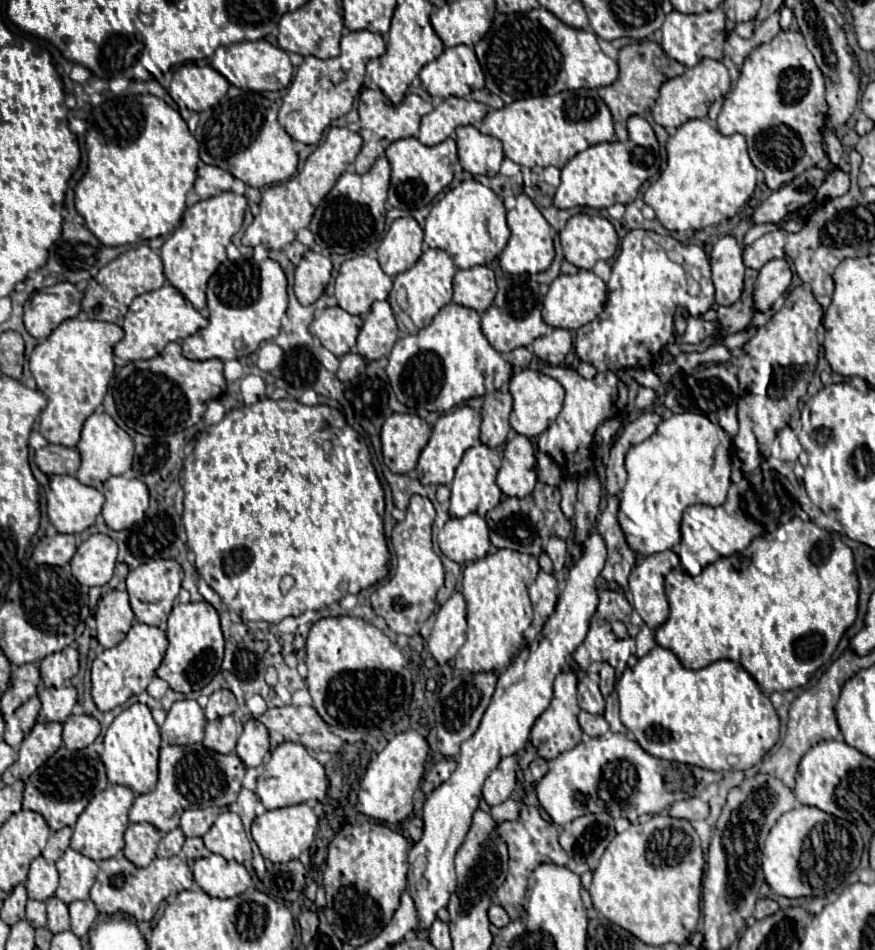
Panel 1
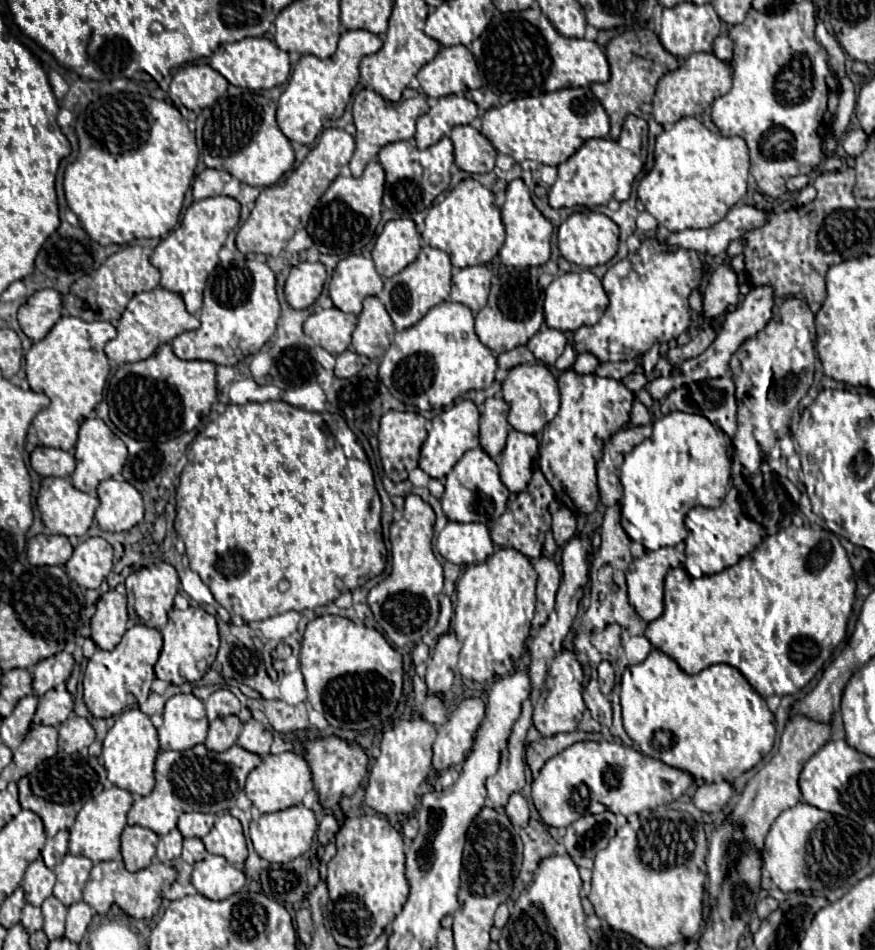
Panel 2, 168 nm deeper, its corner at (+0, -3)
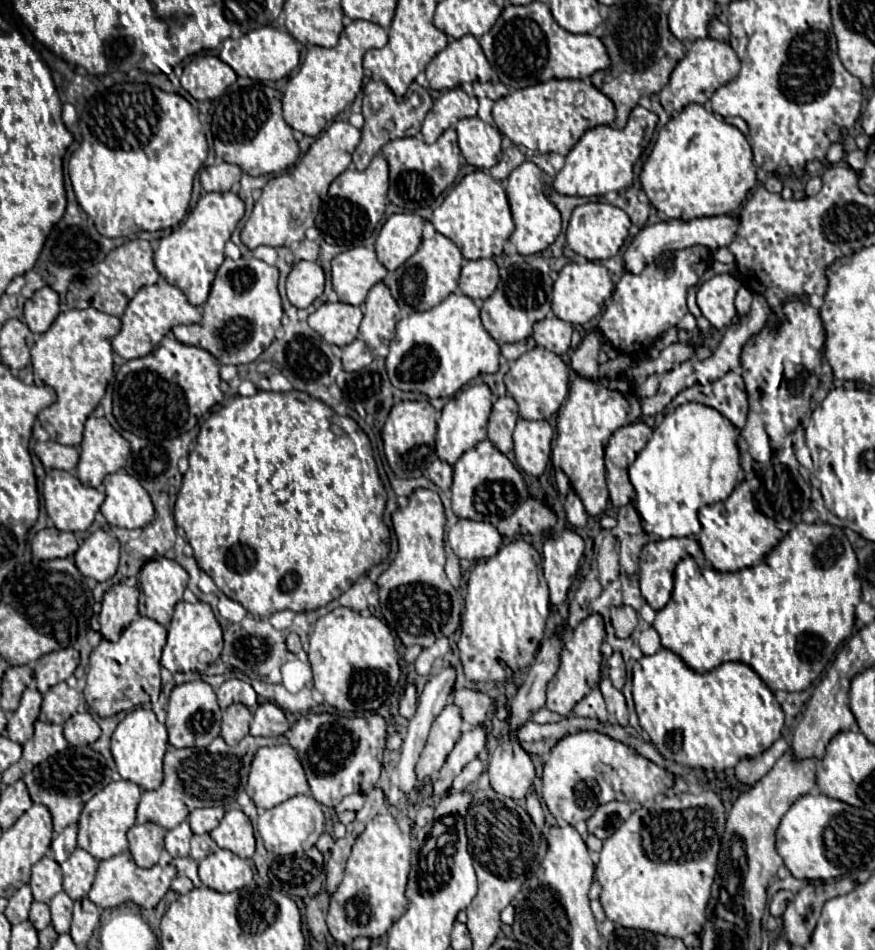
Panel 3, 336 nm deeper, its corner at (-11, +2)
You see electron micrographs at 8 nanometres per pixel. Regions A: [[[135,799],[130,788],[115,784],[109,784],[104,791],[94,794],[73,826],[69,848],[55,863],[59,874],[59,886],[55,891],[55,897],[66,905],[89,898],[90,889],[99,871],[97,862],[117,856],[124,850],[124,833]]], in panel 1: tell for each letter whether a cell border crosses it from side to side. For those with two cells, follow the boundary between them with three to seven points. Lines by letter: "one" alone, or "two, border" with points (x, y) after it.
A: two, border (69, 848), (82, 852), (96, 862)

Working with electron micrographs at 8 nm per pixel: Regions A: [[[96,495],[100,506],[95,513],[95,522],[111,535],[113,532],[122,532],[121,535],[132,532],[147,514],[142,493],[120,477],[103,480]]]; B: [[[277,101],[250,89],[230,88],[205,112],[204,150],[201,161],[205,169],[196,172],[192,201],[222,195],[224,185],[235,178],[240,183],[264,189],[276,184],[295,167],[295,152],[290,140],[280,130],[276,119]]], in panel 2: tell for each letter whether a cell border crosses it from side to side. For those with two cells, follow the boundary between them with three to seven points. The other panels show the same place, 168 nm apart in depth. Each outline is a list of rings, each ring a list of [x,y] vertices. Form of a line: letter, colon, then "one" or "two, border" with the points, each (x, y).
A: one
B: two, border (206, 167), (223, 169), (233, 177)

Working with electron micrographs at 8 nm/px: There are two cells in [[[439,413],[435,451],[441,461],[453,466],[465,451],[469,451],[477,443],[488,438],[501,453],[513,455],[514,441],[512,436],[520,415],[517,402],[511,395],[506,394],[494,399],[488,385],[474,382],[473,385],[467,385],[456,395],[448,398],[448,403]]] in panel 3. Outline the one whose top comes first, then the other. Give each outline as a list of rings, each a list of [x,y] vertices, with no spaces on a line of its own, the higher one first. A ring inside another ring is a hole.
[[[476,382],[448,398],[448,403],[439,411],[440,416],[437,421],[435,451],[438,459],[453,466],[465,451],[469,451],[480,441],[488,439],[488,420],[493,402],[494,397],[488,385]]]
[[[506,394],[494,399],[488,420],[488,438],[491,443],[506,455],[513,455],[513,431],[520,418],[518,406],[511,395]]]

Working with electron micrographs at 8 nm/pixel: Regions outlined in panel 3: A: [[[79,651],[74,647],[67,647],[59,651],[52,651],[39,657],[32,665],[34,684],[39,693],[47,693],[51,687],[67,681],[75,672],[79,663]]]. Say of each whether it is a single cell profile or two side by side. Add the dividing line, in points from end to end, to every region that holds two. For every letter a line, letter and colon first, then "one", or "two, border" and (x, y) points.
A: one

